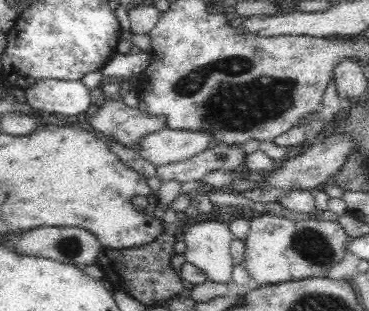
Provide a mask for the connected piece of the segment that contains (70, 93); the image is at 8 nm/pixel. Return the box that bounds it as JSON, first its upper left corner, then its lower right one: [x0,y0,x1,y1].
[22,78,91,114]

